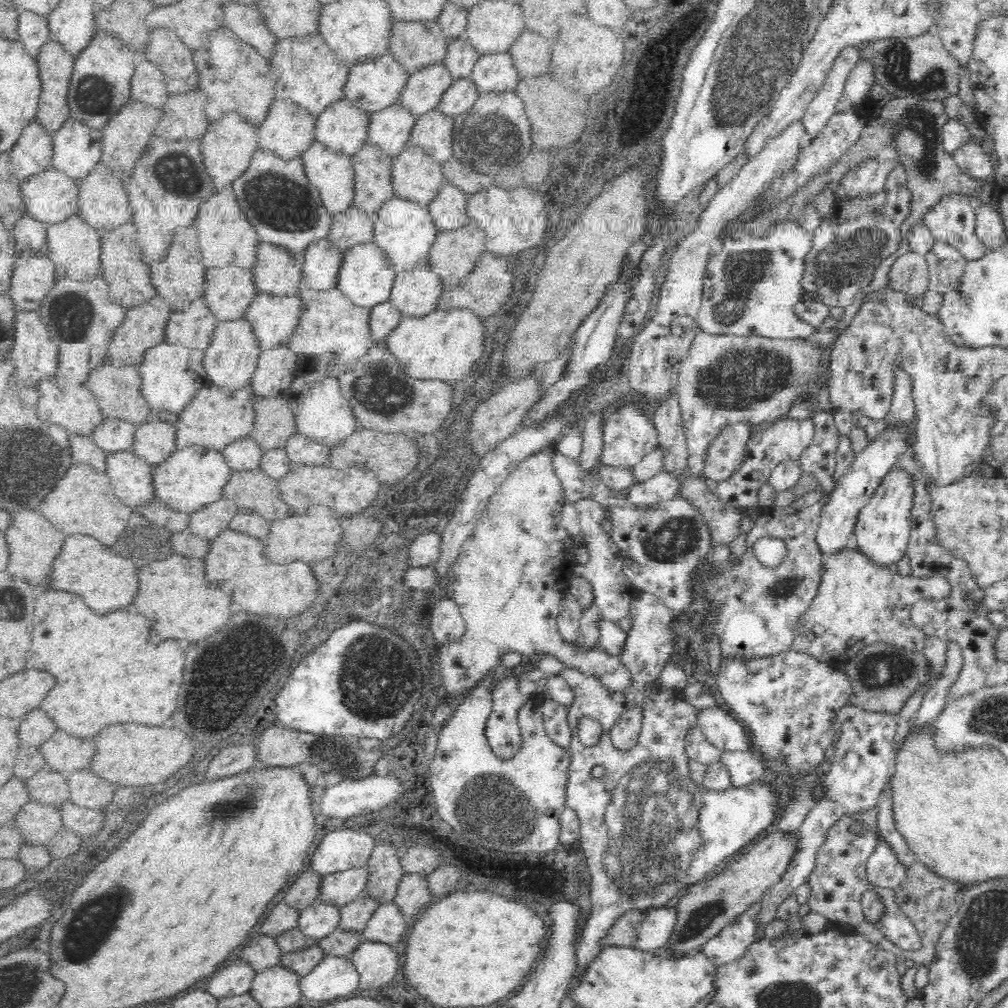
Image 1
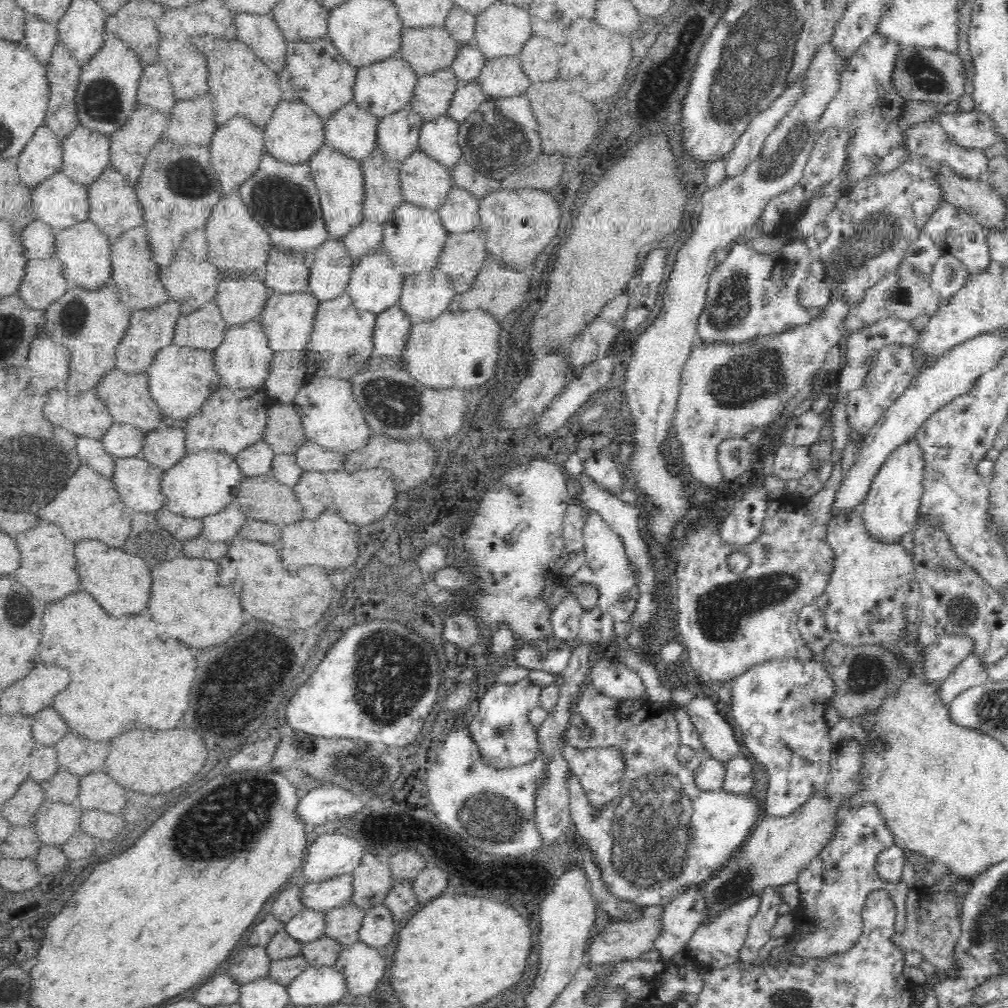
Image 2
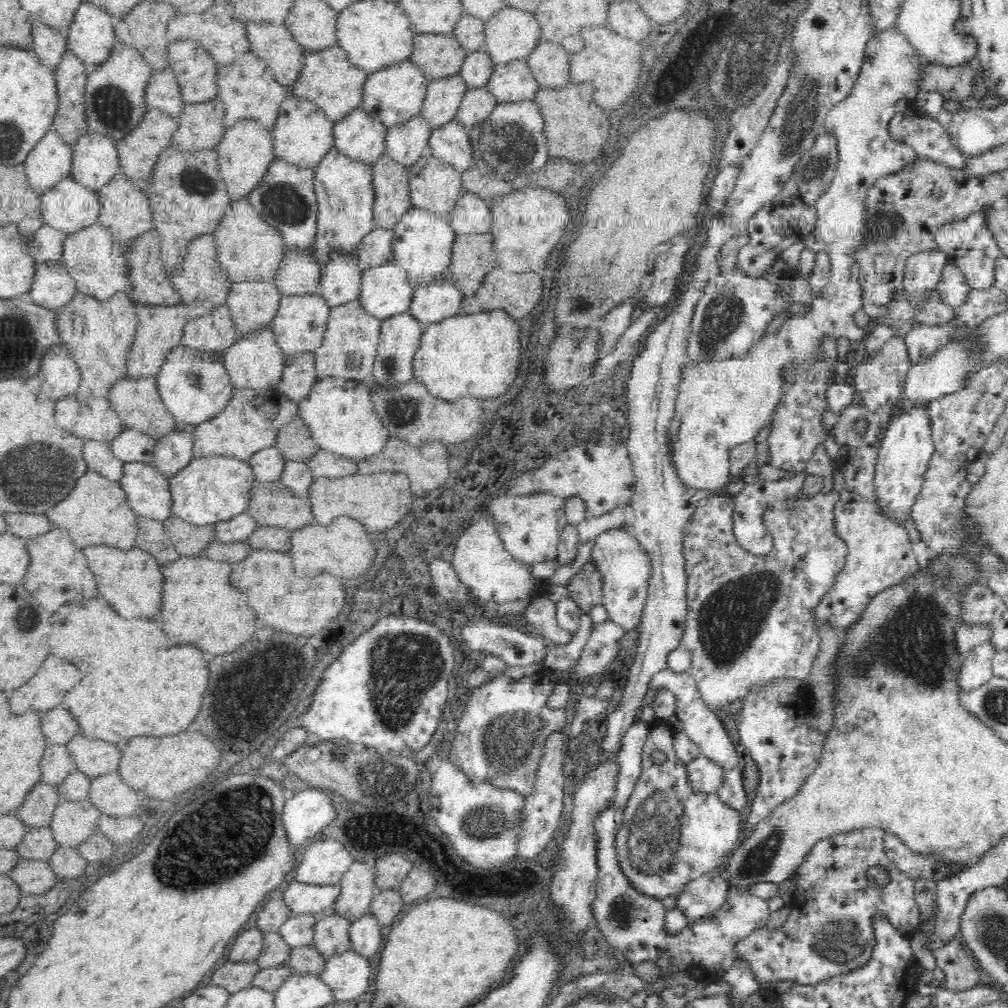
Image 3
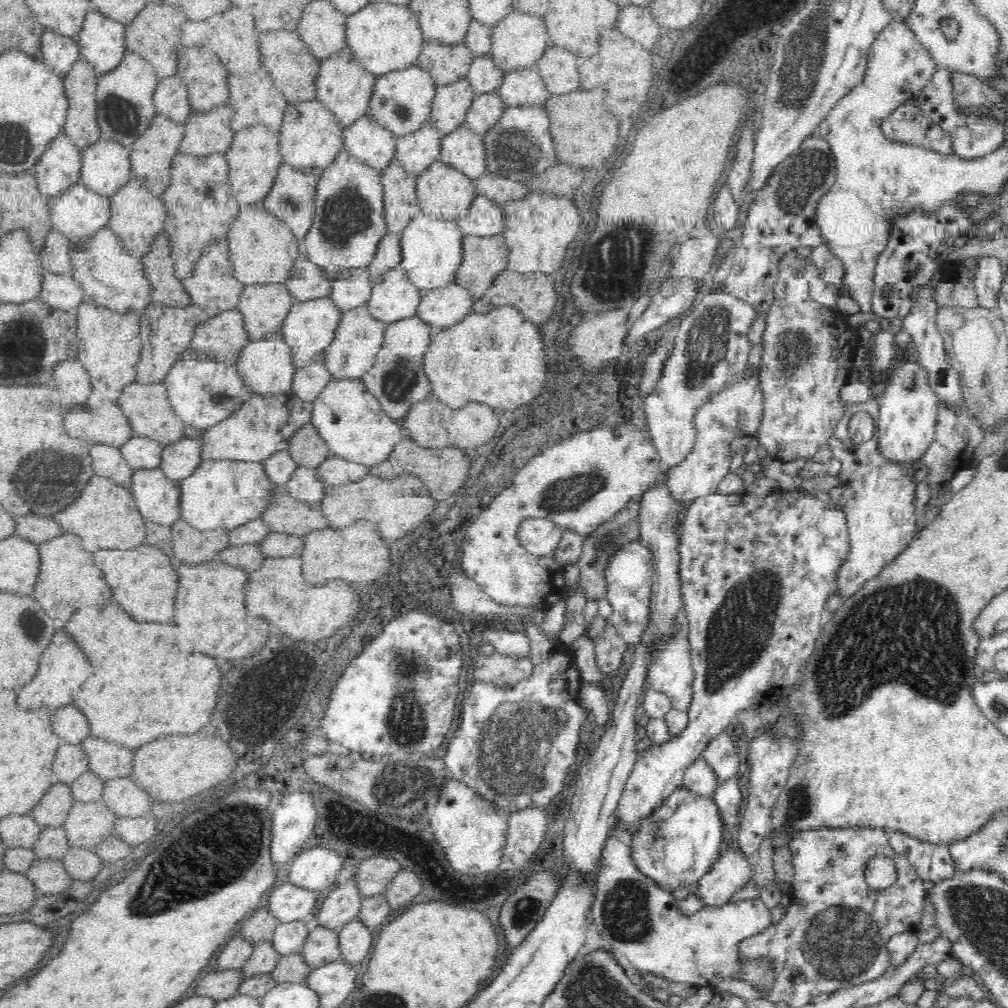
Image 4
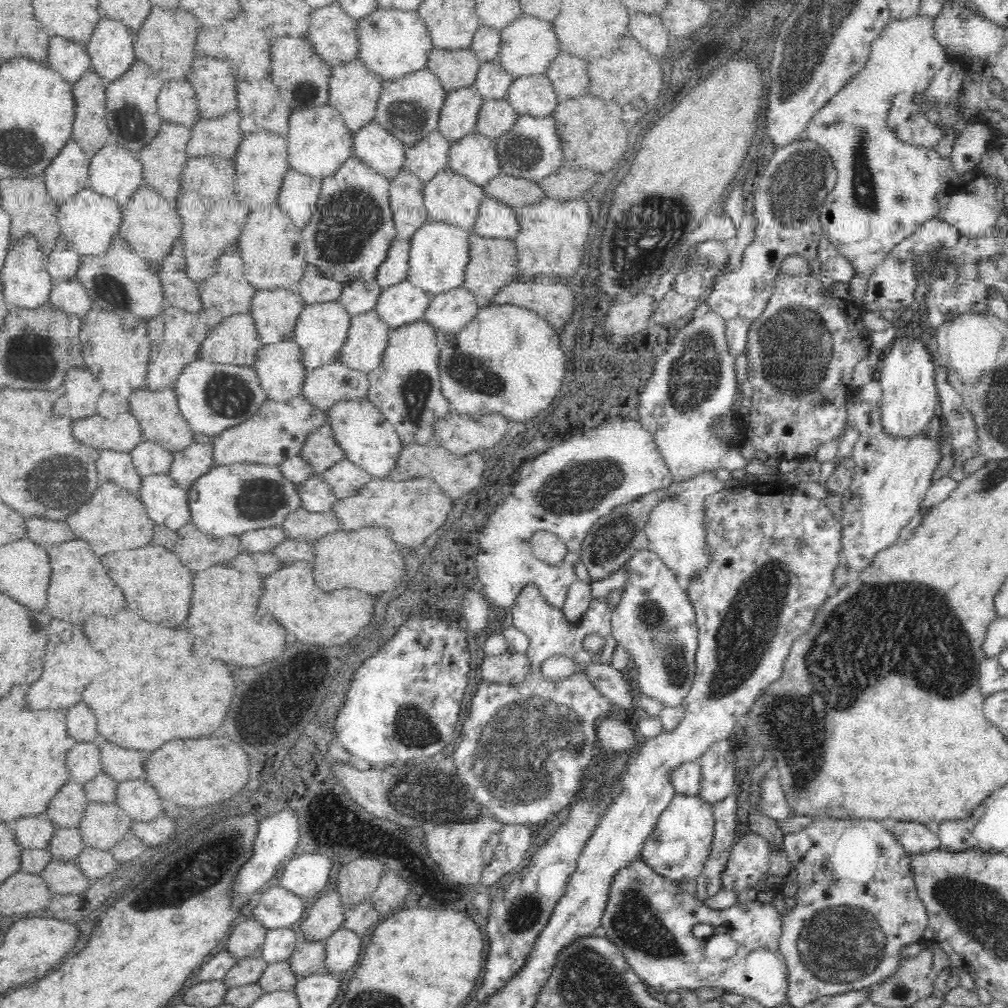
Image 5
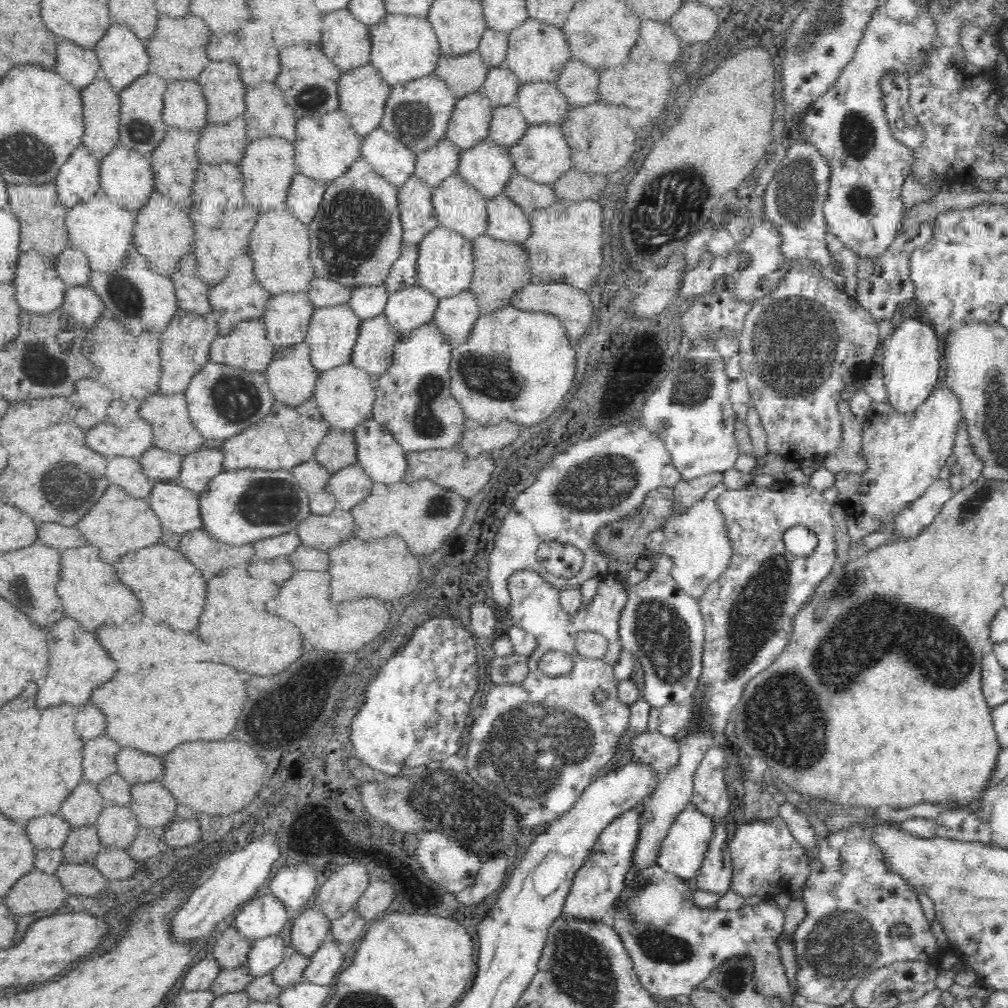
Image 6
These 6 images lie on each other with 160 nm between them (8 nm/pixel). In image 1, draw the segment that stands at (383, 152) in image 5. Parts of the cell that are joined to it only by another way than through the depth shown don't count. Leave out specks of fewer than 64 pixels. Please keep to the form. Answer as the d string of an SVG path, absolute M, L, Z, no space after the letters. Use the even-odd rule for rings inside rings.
M342 98L315 117L315 141L350 157L368 142L369 114Z

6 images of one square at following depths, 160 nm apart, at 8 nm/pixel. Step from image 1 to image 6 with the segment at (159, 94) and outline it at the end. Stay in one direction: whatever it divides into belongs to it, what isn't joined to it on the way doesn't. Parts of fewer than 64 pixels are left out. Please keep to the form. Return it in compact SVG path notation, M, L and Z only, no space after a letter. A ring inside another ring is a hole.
M178 78L169 81L162 96L163 122L169 129L199 130L207 124L206 99L191 79Z

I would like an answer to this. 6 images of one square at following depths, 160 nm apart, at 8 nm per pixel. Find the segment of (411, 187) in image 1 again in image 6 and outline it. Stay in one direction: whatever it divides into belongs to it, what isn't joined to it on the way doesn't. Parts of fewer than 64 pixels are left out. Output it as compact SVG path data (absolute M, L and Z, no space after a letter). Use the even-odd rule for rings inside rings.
M457 174L446 177L431 190L434 214L440 224L459 232L470 241L485 234L486 199Z

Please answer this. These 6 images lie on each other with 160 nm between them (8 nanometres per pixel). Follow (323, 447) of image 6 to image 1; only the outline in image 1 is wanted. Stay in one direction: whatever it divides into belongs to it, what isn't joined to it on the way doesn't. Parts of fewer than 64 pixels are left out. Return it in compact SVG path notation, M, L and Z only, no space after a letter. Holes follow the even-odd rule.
M267 395L253 396L254 422L249 437L262 451L284 448L285 442L291 435L297 433L294 413L288 408L288 400L281 396L268 397Z

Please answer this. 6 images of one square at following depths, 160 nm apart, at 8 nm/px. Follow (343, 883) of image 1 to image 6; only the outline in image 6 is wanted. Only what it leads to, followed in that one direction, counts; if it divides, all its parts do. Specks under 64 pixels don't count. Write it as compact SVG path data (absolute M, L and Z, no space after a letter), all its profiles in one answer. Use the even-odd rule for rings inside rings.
M264 890L260 898L252 898L242 906L235 920L240 933L254 942L279 933L290 920L290 914L284 901Z

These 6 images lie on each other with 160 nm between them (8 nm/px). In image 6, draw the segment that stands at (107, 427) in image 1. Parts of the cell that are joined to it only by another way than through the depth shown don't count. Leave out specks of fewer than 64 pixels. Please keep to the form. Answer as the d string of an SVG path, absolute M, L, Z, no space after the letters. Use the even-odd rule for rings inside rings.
M154 445L145 450L139 462L142 472L153 482L173 482L181 469L183 456Z

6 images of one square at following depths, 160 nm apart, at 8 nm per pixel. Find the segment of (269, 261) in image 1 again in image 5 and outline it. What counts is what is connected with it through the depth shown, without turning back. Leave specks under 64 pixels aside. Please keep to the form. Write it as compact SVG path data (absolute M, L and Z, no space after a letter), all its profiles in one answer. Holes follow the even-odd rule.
M308 264L295 285L304 304L314 304L338 300L344 283L325 276L318 267Z

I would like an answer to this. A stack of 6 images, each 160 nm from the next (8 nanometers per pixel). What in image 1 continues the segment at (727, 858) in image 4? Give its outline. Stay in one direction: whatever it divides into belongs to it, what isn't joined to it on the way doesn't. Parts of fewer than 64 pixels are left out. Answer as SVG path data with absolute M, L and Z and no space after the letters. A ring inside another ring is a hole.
M660 906L650 909L635 928L633 946L638 950L651 951L660 948L669 939L675 925L676 912L674 908Z

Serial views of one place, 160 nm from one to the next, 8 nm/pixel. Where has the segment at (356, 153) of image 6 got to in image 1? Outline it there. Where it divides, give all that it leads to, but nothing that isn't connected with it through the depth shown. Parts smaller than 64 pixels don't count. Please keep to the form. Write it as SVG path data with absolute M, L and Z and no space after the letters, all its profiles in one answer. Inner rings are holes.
M274 100L268 110L268 116L258 127L258 138L260 138L258 144L281 158L298 157L315 140L314 124L315 117L291 101L276 102Z

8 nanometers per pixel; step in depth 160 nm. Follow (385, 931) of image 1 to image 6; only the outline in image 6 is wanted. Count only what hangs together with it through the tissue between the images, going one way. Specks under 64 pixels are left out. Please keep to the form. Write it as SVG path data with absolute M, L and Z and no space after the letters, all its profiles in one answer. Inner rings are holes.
M332 938L321 944L311 957L310 966L304 970L305 980L329 985L336 982L336 974L344 968L347 947Z

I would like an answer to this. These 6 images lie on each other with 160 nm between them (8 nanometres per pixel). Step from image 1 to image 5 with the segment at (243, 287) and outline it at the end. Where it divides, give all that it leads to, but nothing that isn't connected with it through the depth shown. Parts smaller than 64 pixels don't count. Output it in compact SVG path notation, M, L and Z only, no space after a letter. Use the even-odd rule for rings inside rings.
M297 289L256 290L250 299L249 313L261 344L291 340L296 317L303 306Z

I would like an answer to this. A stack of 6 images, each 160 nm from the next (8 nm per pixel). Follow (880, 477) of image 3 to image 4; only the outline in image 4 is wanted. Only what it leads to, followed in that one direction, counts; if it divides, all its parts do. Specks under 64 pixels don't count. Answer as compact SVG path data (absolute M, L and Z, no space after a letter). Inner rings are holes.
M905 357L902 364L898 364L898 366L890 372L888 386L884 388L877 403L880 413L880 420L877 424L878 452L880 456L888 463L916 469L922 458L924 458L926 450L932 446L935 440L938 403L938 397L927 384L927 372L919 365L916 359Z

